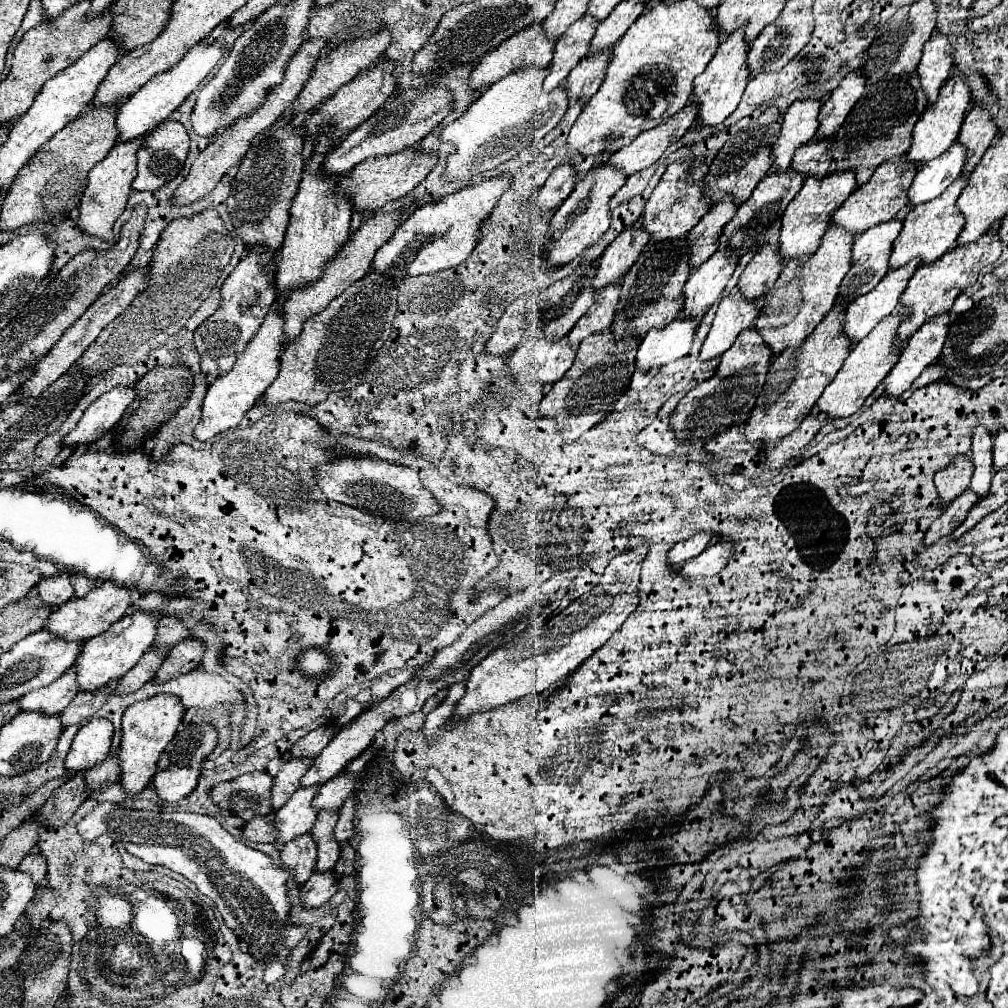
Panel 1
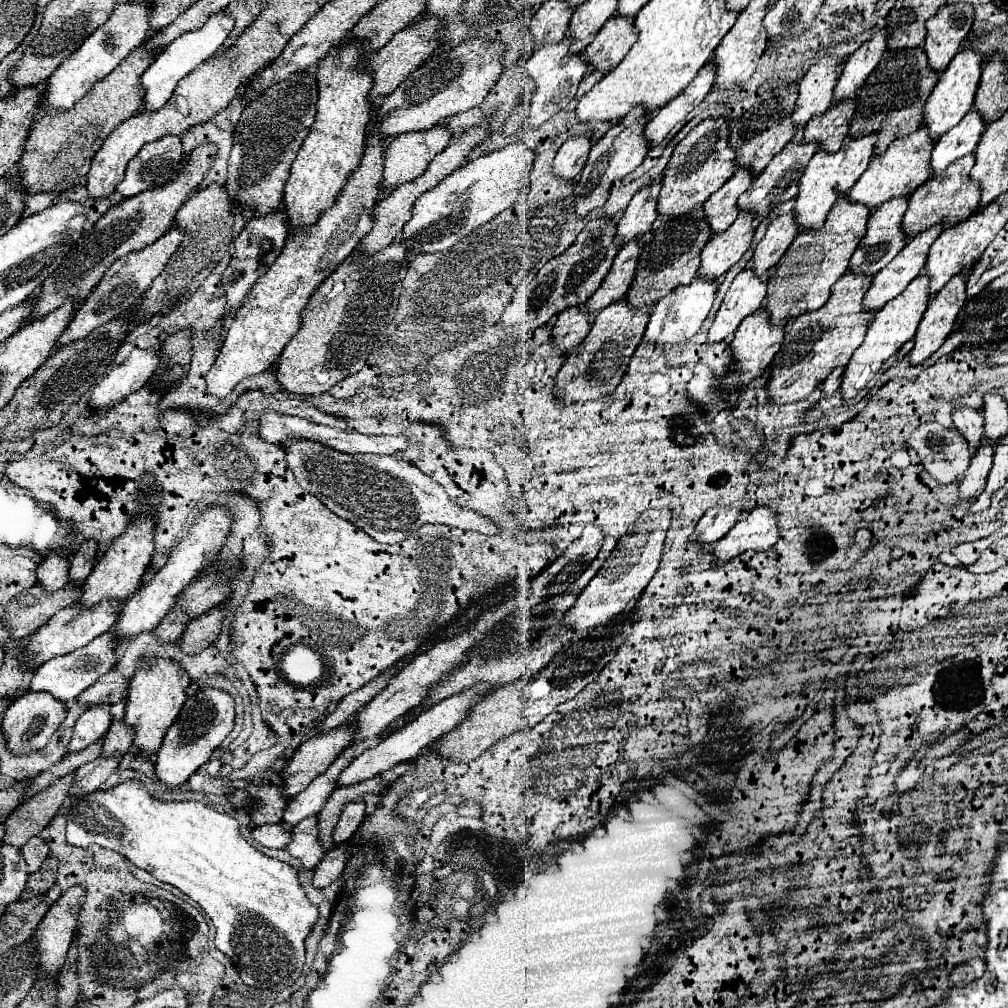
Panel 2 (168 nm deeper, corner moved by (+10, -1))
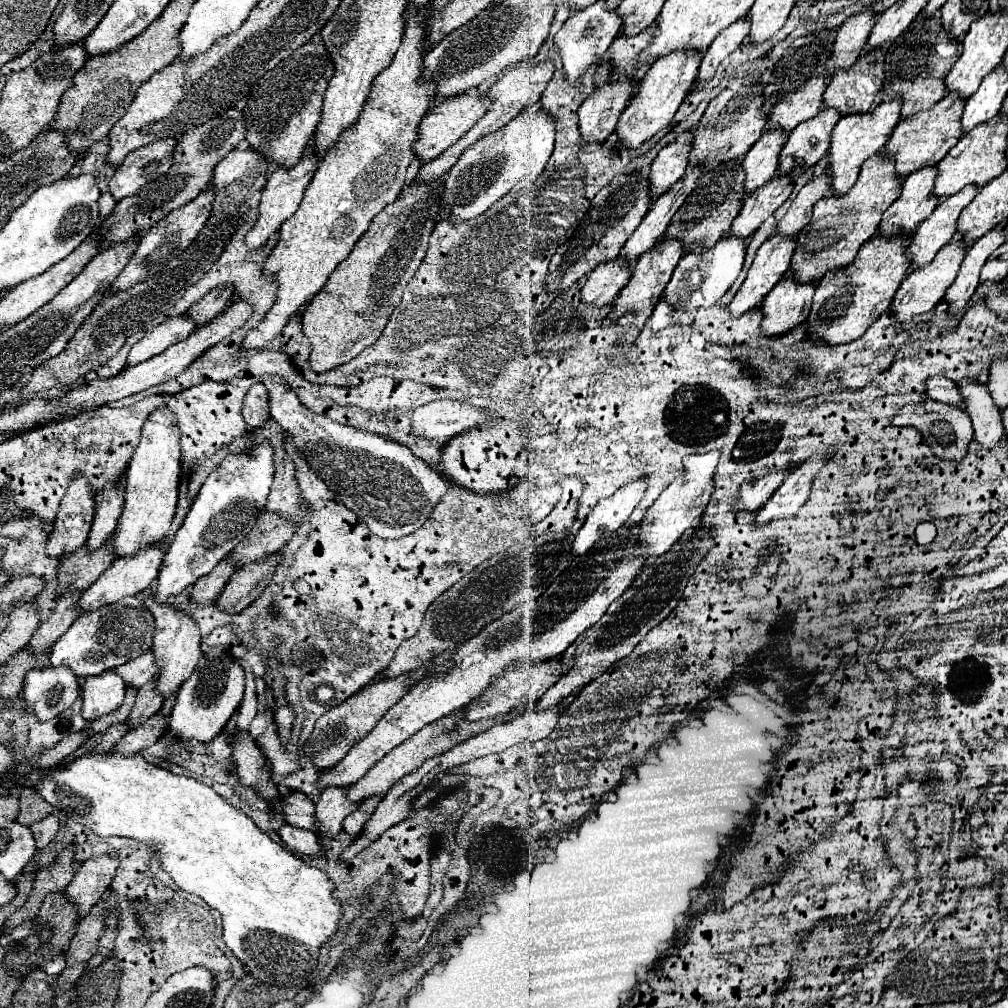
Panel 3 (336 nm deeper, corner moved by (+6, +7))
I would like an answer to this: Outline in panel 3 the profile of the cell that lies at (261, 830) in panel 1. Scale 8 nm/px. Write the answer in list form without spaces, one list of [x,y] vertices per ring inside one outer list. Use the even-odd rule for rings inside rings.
[[[284,824],[282,828],[278,828],[276,832],[280,836],[280,840],[294,852],[300,852],[300,854],[312,854],[316,856],[320,852],[320,842],[318,842],[318,836],[312,832],[312,830],[300,830],[296,826],[290,826],[290,824]]]

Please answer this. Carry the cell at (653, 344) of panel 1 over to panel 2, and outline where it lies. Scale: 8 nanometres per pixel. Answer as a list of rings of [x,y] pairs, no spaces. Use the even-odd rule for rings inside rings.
[[[696,276],[688,286],[678,286],[676,290],[672,290],[670,294],[666,294],[654,304],[654,312],[650,316],[644,340],[648,344],[674,344],[674,342],[690,340],[700,330],[702,322],[712,310],[716,292],[718,292],[718,282],[702,276]]]

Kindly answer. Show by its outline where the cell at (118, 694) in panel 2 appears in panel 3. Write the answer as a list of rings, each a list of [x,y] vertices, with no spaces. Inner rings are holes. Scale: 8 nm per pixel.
[[[144,654],[134,658],[132,662],[126,662],[122,666],[114,668],[116,674],[120,674],[120,678],[124,680],[124,684],[128,688],[140,688],[146,682],[150,682],[156,676],[156,666],[154,666],[154,658],[152,654]]]

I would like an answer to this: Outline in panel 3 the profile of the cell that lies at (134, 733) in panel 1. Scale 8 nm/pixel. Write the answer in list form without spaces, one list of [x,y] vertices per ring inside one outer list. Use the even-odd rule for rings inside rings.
[[[148,596],[144,602],[146,602],[146,606],[150,608],[150,612],[156,620],[156,634],[152,638],[152,648],[150,648],[150,652],[156,658],[156,668],[158,668],[158,674],[154,678],[156,692],[164,698],[166,704],[170,704],[176,698],[180,686],[186,682],[186,678],[192,676],[192,670],[196,668],[196,664],[202,656],[200,630],[188,616],[172,610],[166,604],[156,604],[152,596]]]

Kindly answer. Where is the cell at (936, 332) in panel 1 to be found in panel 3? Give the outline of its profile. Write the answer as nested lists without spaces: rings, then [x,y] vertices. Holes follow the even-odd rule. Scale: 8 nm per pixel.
[[[994,228],[988,234],[984,234],[984,238],[980,238],[978,242],[974,242],[960,266],[960,272],[954,280],[954,284],[946,290],[944,294],[944,304],[948,306],[948,318],[956,316],[958,312],[962,312],[962,308],[966,308],[968,300],[972,298],[976,286],[978,286],[978,276],[980,270],[984,266],[984,262],[988,260],[988,256],[1006,240],[1004,230],[1002,228]]]

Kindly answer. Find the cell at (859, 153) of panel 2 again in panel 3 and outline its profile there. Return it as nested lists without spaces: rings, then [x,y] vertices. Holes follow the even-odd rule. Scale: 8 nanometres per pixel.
[[[894,98],[892,102],[878,104],[872,112],[866,114],[852,114],[846,118],[840,118],[840,122],[832,130],[832,142],[828,148],[828,178],[830,178],[830,192],[834,196],[846,194],[860,172],[860,166],[874,154],[882,150],[886,140],[890,138],[894,126],[900,120],[900,98]]]

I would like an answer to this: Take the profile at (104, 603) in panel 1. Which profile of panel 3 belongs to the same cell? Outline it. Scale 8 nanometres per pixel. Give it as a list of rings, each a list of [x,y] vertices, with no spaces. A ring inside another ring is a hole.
[[[158,408],[150,414],[142,430],[142,440],[126,470],[126,496],[120,522],[112,534],[114,552],[118,558],[126,558],[144,550],[146,546],[158,546],[168,542],[168,530],[174,518],[180,484],[180,434],[176,420],[166,408]]]

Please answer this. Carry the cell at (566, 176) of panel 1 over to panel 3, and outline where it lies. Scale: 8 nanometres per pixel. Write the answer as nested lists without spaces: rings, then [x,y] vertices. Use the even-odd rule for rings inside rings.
[[[606,66],[596,70],[596,86],[594,94],[578,108],[578,130],[582,140],[590,144],[600,144],[614,132],[618,116],[636,94],[632,78],[608,84]]]

